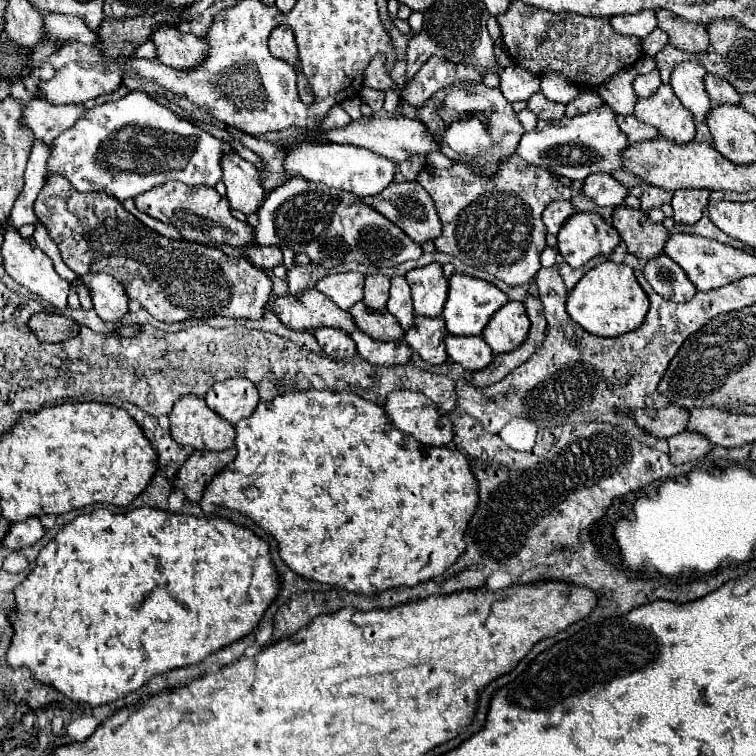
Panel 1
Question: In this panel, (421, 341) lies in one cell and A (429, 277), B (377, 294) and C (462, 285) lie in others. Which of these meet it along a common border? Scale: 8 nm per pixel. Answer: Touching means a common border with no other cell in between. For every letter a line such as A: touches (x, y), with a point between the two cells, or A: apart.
A: touches (427, 316)
B: apart
C: touches (445, 324)

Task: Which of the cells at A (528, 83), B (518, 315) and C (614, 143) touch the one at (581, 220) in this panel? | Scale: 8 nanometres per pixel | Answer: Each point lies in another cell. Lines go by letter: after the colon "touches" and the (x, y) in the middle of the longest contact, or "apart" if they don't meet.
A: apart
B: apart
C: apart

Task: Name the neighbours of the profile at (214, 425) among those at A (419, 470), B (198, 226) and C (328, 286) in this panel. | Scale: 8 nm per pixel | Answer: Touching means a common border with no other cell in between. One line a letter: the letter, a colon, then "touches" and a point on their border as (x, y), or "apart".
A: touches (234, 435)
B: apart
C: apart

